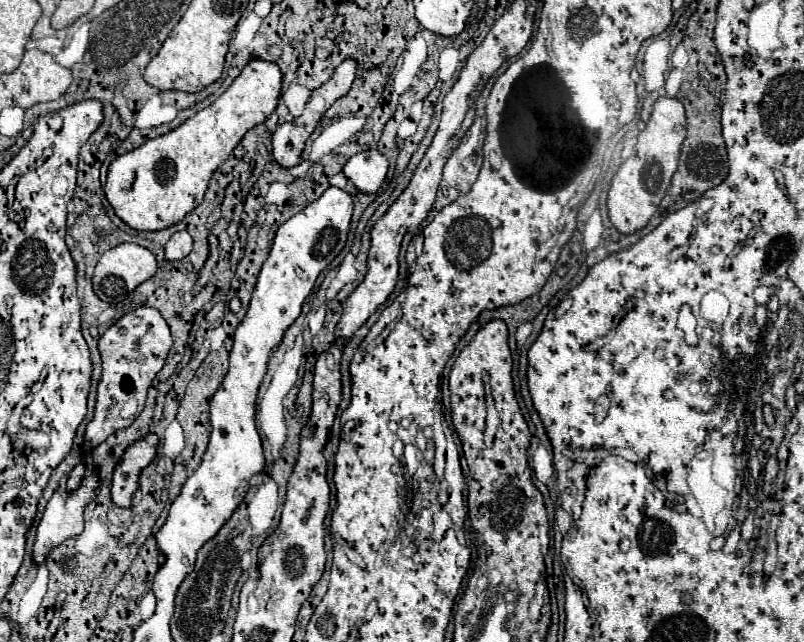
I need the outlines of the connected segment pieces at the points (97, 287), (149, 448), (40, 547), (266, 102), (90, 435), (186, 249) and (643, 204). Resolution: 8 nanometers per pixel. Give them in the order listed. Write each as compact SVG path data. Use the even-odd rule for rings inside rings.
M119 244L99 258L93 272L93 290L101 300L109 304L119 304L127 298L129 292L133 292L139 284L149 280L155 272L157 272L157 260L147 248L139 244Z
M149 434L145 440L135 442L120 460L113 472L111 498L117 506L127 508L132 505L132 495L139 488L139 476L149 464L149 460L155 458L155 446L157 436Z
M79 464L75 466L75 470L69 474L67 478L67 488L65 492L59 492L55 490L45 512L43 512L43 520L37 528L37 540L35 540L35 548L33 548L33 558L37 564L43 564L45 558L47 558L47 552L49 548L61 544L63 540L67 540L69 536L77 536L83 532L83 510L85 506L95 498L95 488L99 486L99 474L97 474L97 468L91 468L87 474L85 474L85 466ZM81 484L81 486L79 486ZM79 486L79 488L77 488ZM77 488L77 490L73 490Z
M251 60L241 74L235 78L235 82L207 108L197 112L193 118L185 120L181 126L175 130L147 140L143 146L117 156L109 164L109 174L107 174L107 184L105 184L105 194L109 204L113 206L115 214L131 228L135 230L163 230L169 228L185 218L193 208L197 208L205 196L205 190L209 186L209 180L213 172L229 158L233 148L241 142L241 138L257 124L265 122L267 116L275 110L279 92L281 92L281 70L275 62L265 62L265 60Z
M141 306L137 310L127 312L123 318L119 318L99 340L99 352L103 360L103 376L97 388L97 406L93 422L87 424L87 436L85 444L97 446L113 432L127 428L133 424L133 420L139 416L139 412L145 406L145 396L151 386L151 380L155 374L163 368L165 358L171 350L171 332L165 318L159 314L159 310L151 306ZM127 400L137 400L137 412L131 418L123 418L121 410Z
M181 230L181 232L175 232L169 242L165 244L165 258L167 260L181 260L185 258L193 248L193 240L189 236L187 230Z
M665 96L665 98L655 100L651 118L647 126L639 132L635 154L621 164L621 168L611 180L607 208L609 208L609 218L619 232L633 234L641 230L659 208L671 184L671 176L677 170L681 144L685 140L685 126L687 126L685 108L677 98Z

